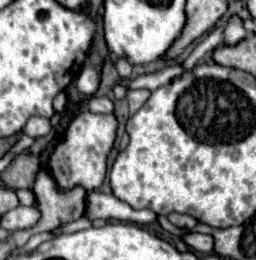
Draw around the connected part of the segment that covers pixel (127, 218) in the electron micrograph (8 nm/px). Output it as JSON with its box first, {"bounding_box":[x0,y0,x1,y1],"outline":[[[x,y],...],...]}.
{"bounding_box":[86,192,156,224],"outline":[[[90,192],[86,198],[86,216],[90,220],[122,220],[122,222],[136,222],[136,224],[150,224],[156,222],[156,214],[152,210],[136,210],[126,202],[118,200],[112,194]]]}

